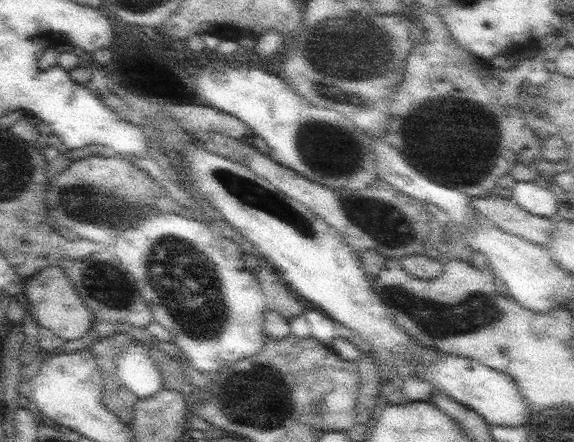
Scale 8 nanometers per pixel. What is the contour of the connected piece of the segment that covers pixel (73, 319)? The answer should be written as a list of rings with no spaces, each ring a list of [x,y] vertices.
[[[46,267],[46,269],[38,271],[36,275],[32,275],[32,279],[24,281],[22,293],[24,293],[26,301],[28,301],[28,309],[30,309],[32,317],[34,317],[34,321],[38,323],[38,327],[48,329],[50,333],[54,333],[56,337],[60,337],[64,343],[66,341],[82,339],[86,335],[92,335],[94,315],[82,303],[80,295],[74,291],[74,285],[68,279],[68,275],[66,275],[64,269]]]

